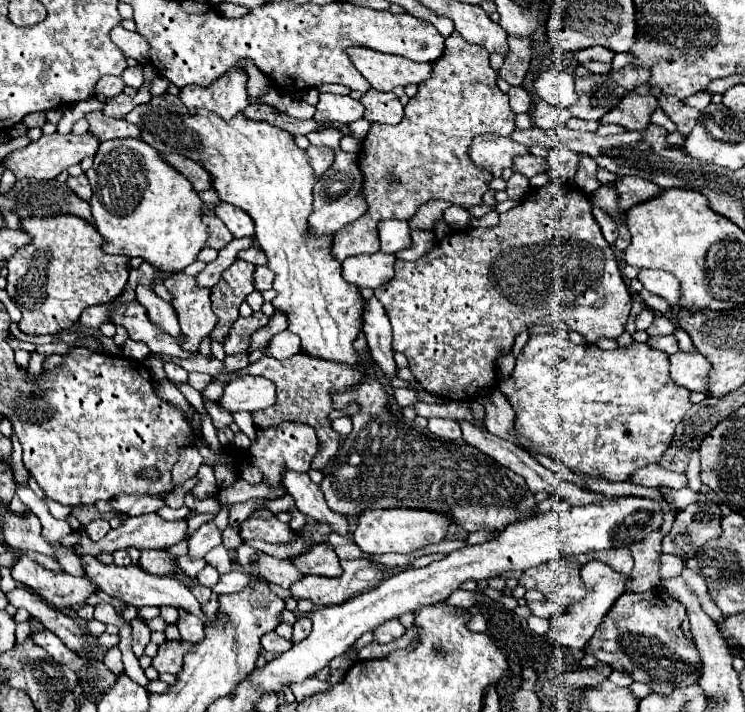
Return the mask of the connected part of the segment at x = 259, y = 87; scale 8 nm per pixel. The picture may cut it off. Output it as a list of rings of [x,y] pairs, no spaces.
[[[250,57],[240,59],[240,65],[244,65],[244,69],[248,71],[248,77],[250,77],[250,83],[248,83],[250,99],[252,99],[252,103],[258,103],[258,93],[266,93],[270,89],[270,79],[254,65],[254,61]]]

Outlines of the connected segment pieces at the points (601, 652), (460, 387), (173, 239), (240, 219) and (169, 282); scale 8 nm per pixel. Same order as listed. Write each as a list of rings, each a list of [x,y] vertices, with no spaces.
[[[662,585],[644,593],[624,593],[602,619],[596,635],[592,635],[584,651],[598,657],[602,663],[612,665],[616,671],[622,669],[630,673],[634,681],[654,685],[654,693],[688,687],[698,681],[700,657],[696,655],[696,647],[682,635],[682,621],[686,617],[686,607],[668,595]]]
[[[552,183],[544,185],[542,189],[532,191],[518,207],[506,211],[500,215],[500,223],[496,227],[476,227],[470,231],[456,231],[446,235],[440,243],[434,245],[434,249],[426,255],[422,255],[418,261],[402,261],[396,259],[394,263],[394,277],[384,285],[378,287],[374,291],[376,299],[384,305],[386,315],[390,317],[392,329],[394,329],[394,351],[402,351],[408,357],[410,369],[416,377],[416,381],[430,393],[436,393],[440,397],[446,399],[460,399],[466,403],[472,403],[482,391],[486,389],[494,389],[498,385],[498,367],[496,361],[502,353],[508,353],[514,345],[514,337],[522,331],[526,331],[528,327],[536,325],[536,323],[550,323],[550,321],[562,321],[566,323],[572,331],[578,331],[580,335],[584,335],[584,339],[588,343],[594,343],[600,337],[618,337],[626,331],[626,321],[632,309],[632,295],[628,293],[618,265],[616,265],[616,257],[614,257],[614,249],[612,245],[608,245],[608,241],[604,239],[596,219],[592,217],[592,207],[590,207],[590,199],[574,187],[554,187]]]
[[[126,137],[102,141],[94,157],[94,165],[90,171],[86,171],[86,175],[94,191],[90,199],[92,215],[96,221],[96,229],[106,239],[106,253],[142,257],[164,273],[176,273],[194,263],[196,255],[206,247],[208,225],[204,225],[202,221],[202,199],[194,191],[192,183],[142,139]]]
[[[220,203],[218,207],[214,207],[214,213],[226,223],[226,227],[232,231],[234,237],[254,235],[254,221],[242,209],[228,205],[228,203]]]
[[[179,272],[167,278],[164,286],[173,297],[172,307],[178,313],[182,333],[186,335],[182,347],[196,353],[202,337],[212,331],[216,315],[210,309],[210,289],[198,287],[196,277]]]

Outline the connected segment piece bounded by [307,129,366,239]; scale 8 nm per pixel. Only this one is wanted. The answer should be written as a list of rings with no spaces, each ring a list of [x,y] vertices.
[[[327,129],[321,132],[311,132],[307,138],[312,145],[330,146],[334,149],[335,159],[328,173],[324,173],[318,183],[314,185],[314,211],[308,217],[308,237],[318,239],[318,237],[334,237],[336,231],[346,227],[348,223],[356,221],[358,217],[364,215],[366,203],[362,197],[362,175],[356,165],[356,153],[344,153],[339,146],[342,134],[334,129]]]

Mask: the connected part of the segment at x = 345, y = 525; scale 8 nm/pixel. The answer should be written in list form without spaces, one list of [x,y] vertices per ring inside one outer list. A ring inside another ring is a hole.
[[[284,471],[282,485],[296,499],[296,507],[298,507],[300,513],[314,517],[322,525],[328,525],[332,531],[336,531],[344,539],[350,537],[350,523],[348,523],[348,519],[328,507],[322,489],[316,483],[310,481],[308,473]]]

